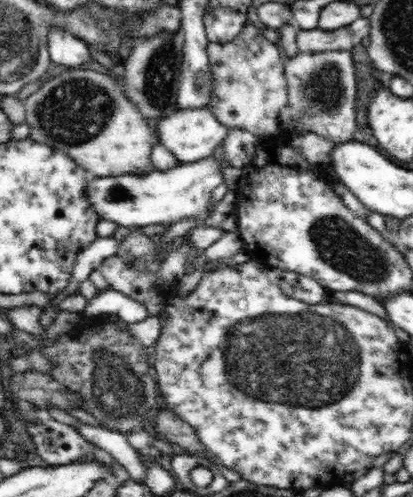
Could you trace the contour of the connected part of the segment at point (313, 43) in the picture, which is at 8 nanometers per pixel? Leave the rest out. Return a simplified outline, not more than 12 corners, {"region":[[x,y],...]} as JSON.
{"region":[[369,17],[333,31],[298,29],[299,52],[350,50],[370,36]]}

